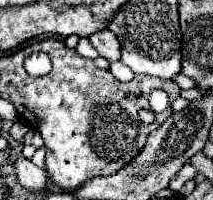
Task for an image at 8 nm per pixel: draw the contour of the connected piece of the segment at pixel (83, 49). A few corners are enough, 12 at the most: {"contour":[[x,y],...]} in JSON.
{"contour":[[86,37],[79,39],[75,50],[81,56],[92,60],[99,55]]}

